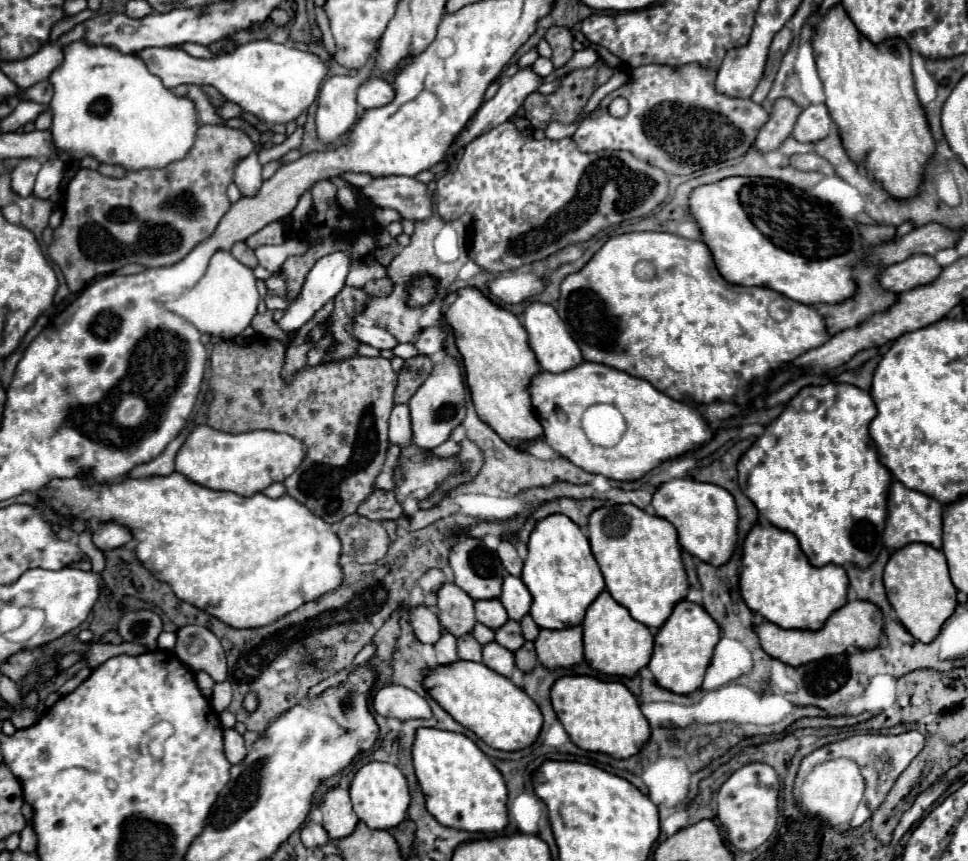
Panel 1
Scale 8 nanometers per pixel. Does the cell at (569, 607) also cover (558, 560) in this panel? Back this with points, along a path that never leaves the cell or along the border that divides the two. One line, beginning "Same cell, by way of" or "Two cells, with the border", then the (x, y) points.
Same cell, by way of (553, 593)

